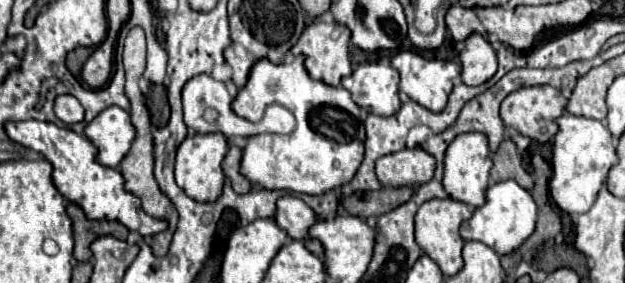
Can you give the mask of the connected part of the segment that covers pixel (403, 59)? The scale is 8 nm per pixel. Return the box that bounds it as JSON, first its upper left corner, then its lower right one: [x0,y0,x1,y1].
[391,51,461,113]

